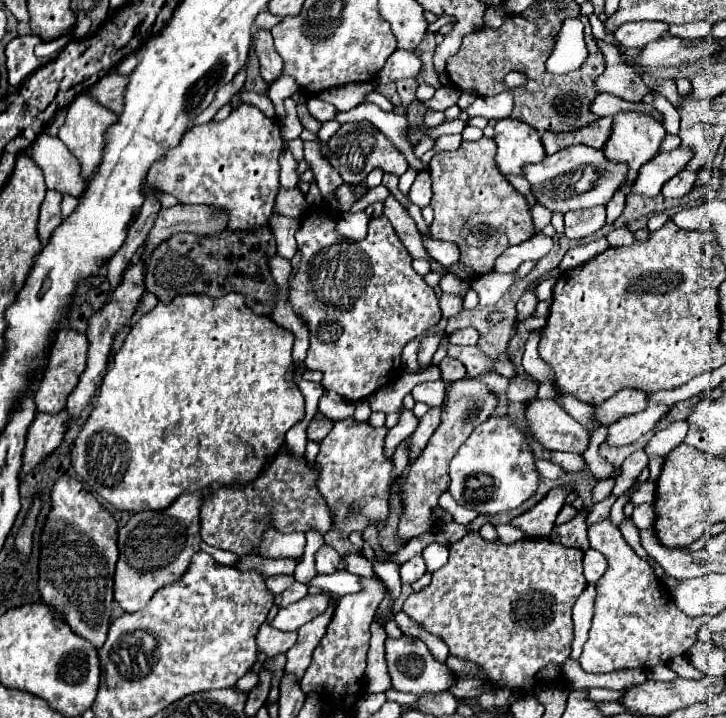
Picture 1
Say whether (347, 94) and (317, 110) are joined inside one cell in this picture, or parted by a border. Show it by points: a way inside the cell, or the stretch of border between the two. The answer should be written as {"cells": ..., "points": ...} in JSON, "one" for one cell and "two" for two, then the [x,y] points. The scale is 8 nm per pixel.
{"cells":"two","points":[[313,95],[315,98],[331,103],[332,105],[334,105],[334,107],[336,107],[336,109],[338,109],[339,112]]}

